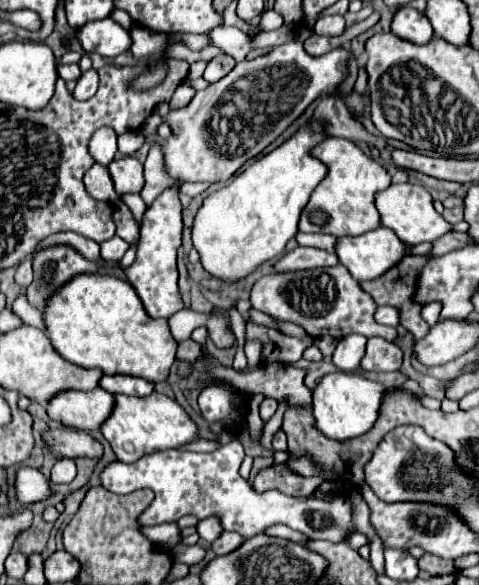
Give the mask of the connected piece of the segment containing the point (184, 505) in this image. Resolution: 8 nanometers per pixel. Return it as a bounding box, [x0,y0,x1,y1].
[100,440,356,542]

